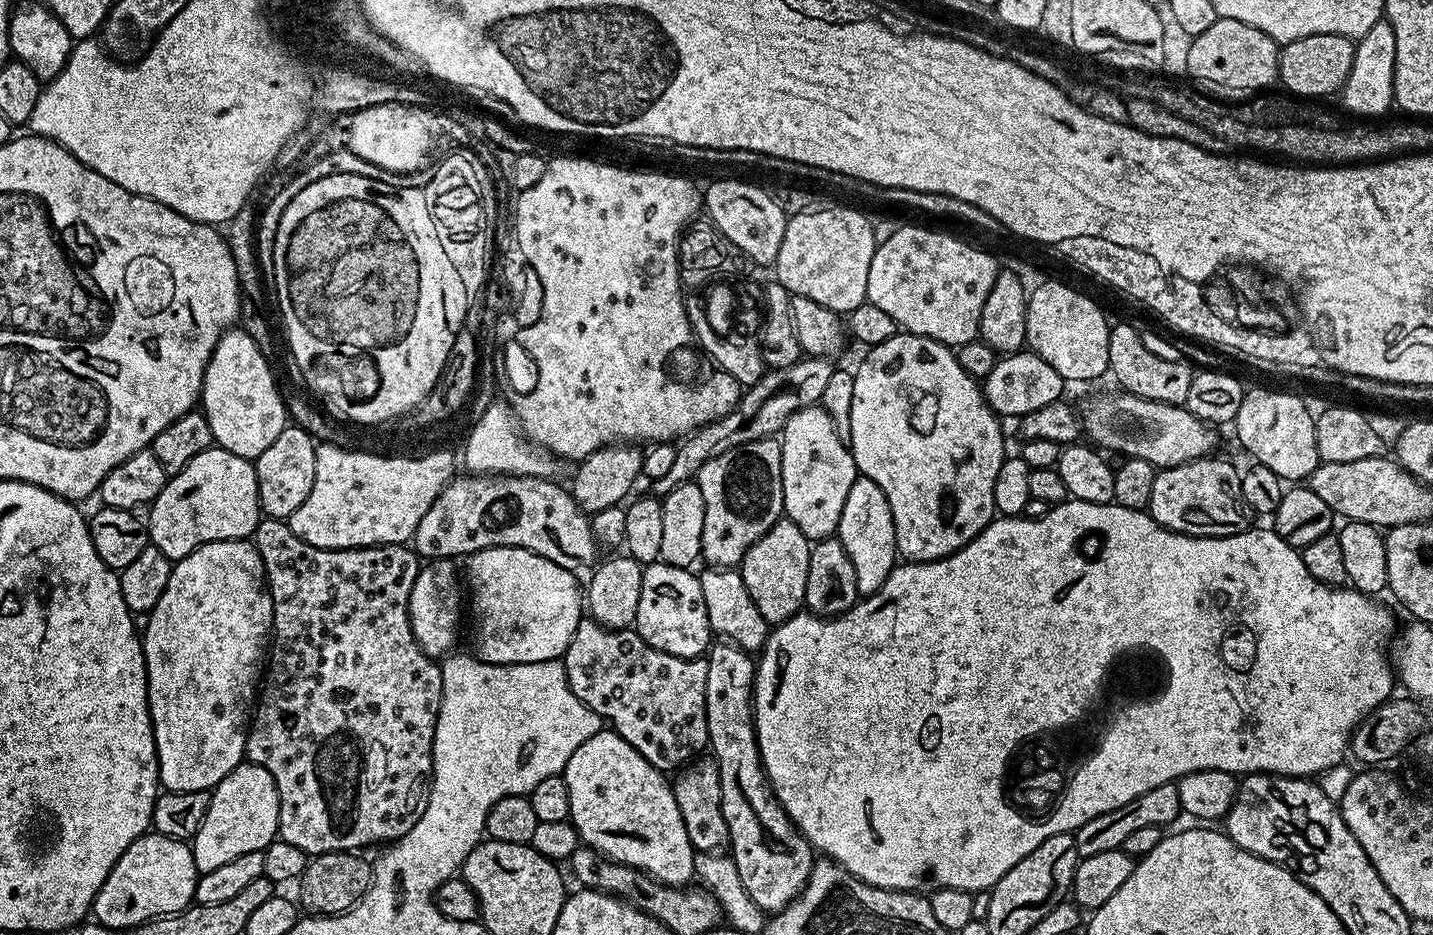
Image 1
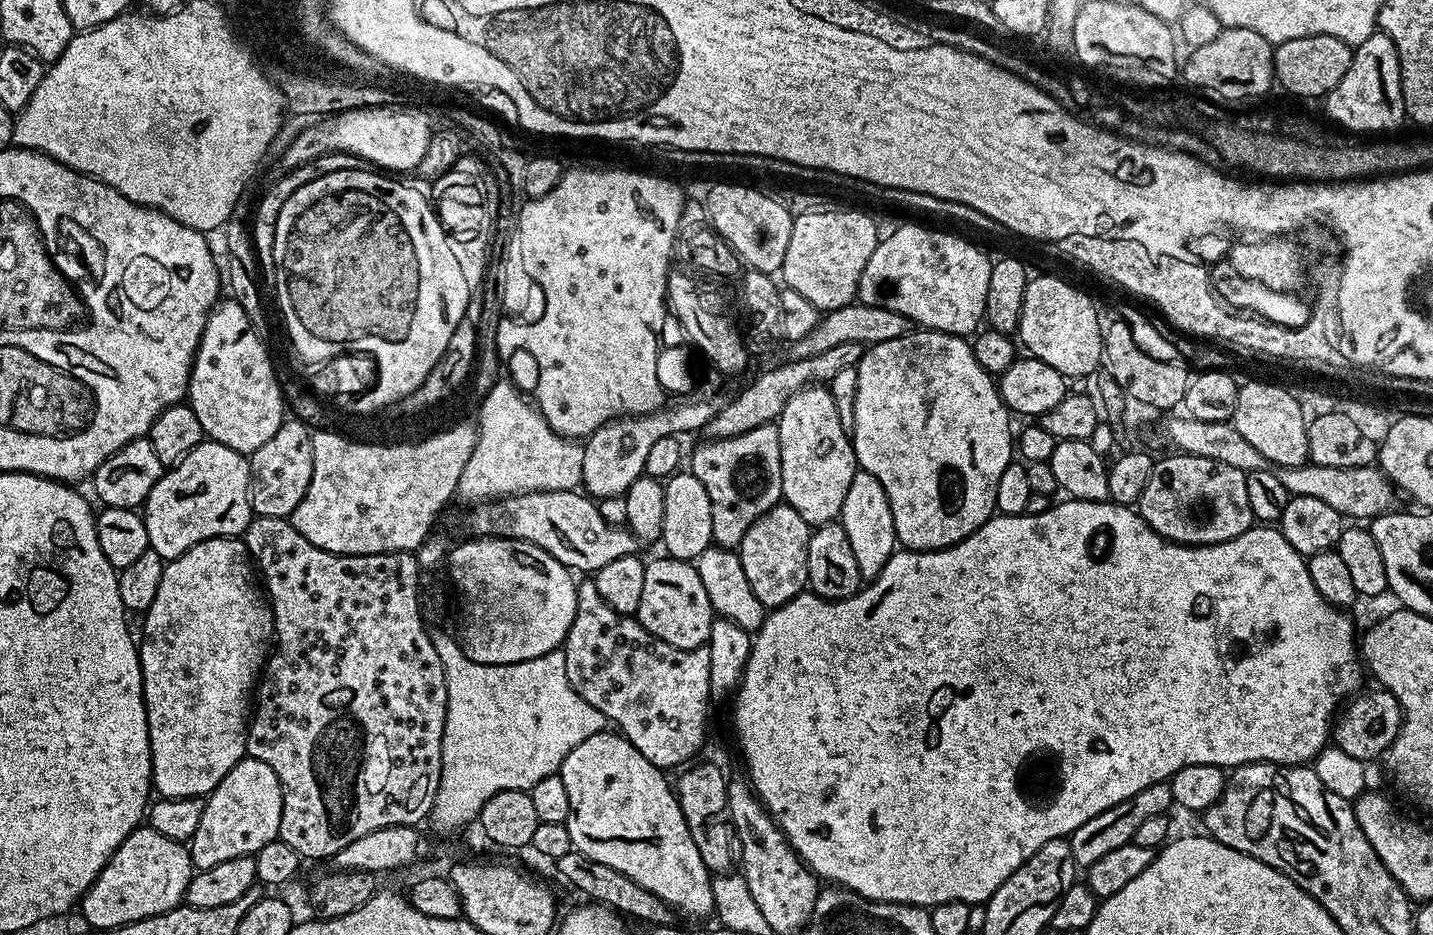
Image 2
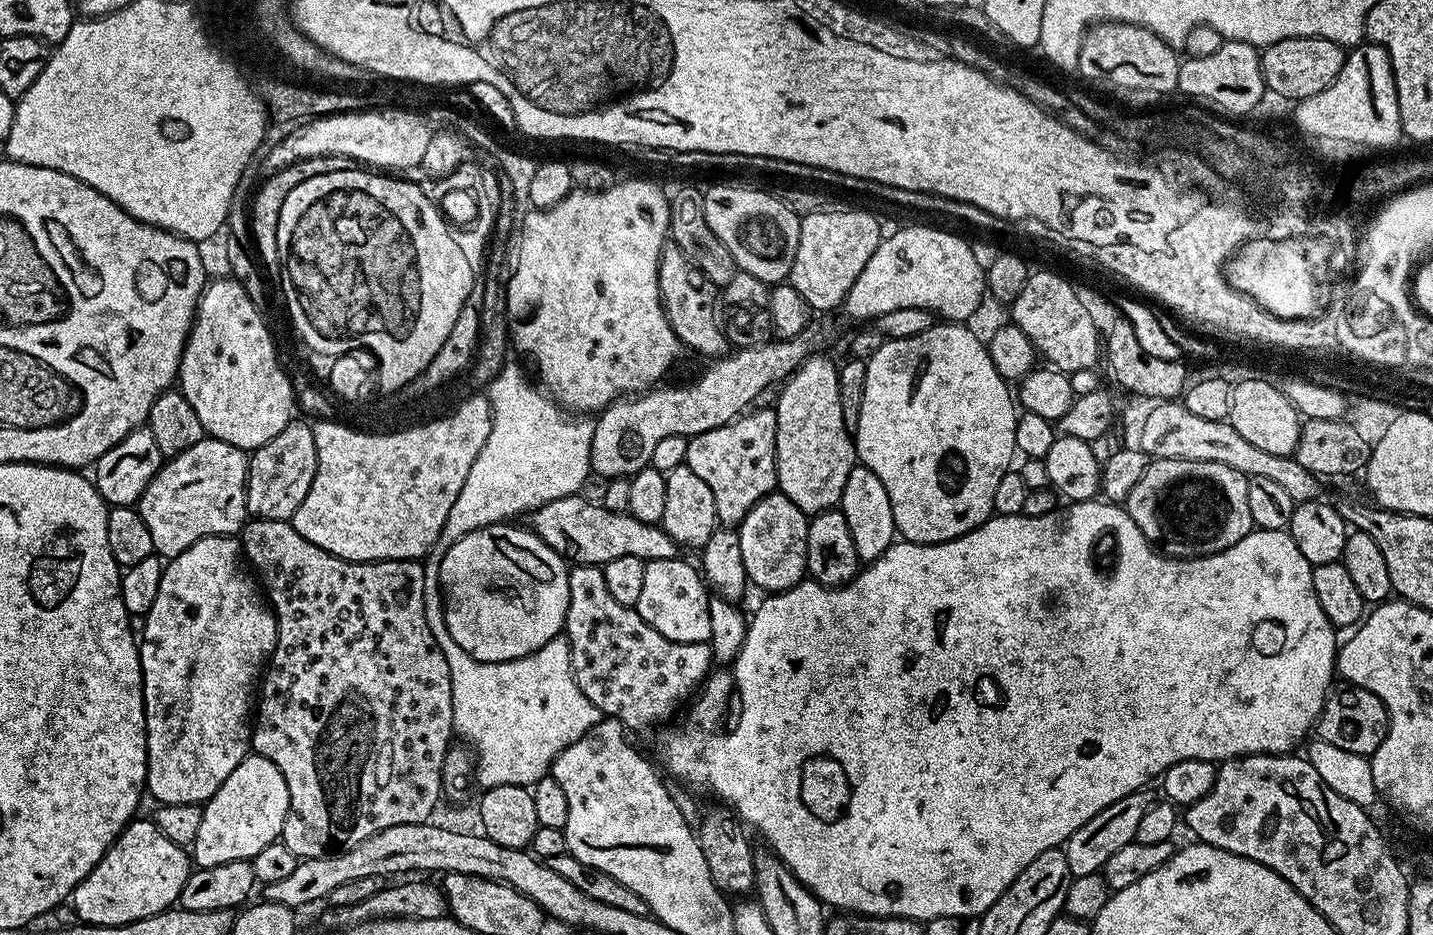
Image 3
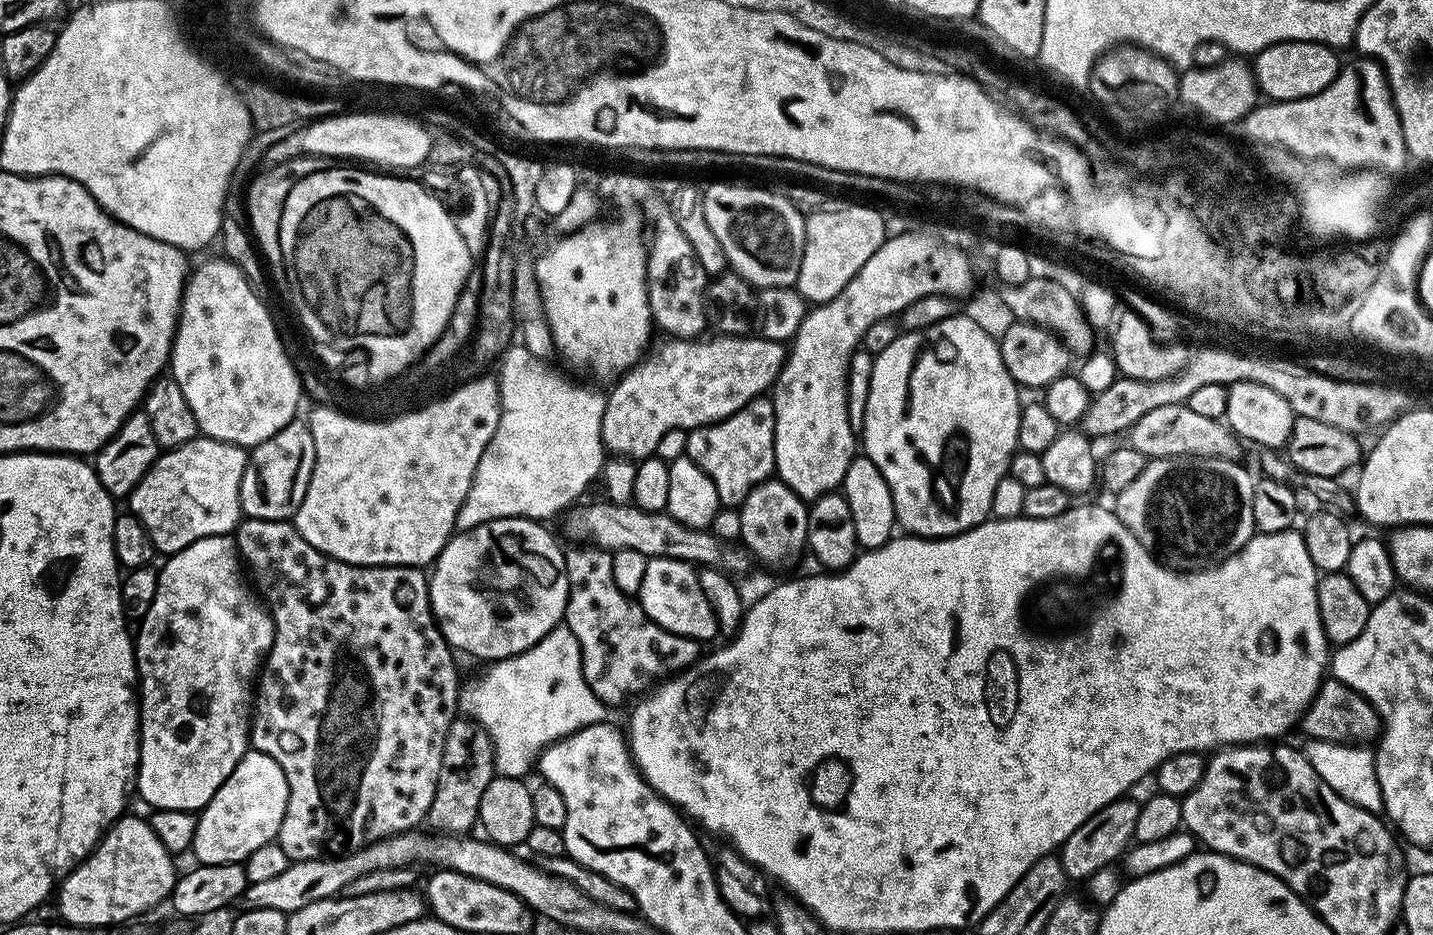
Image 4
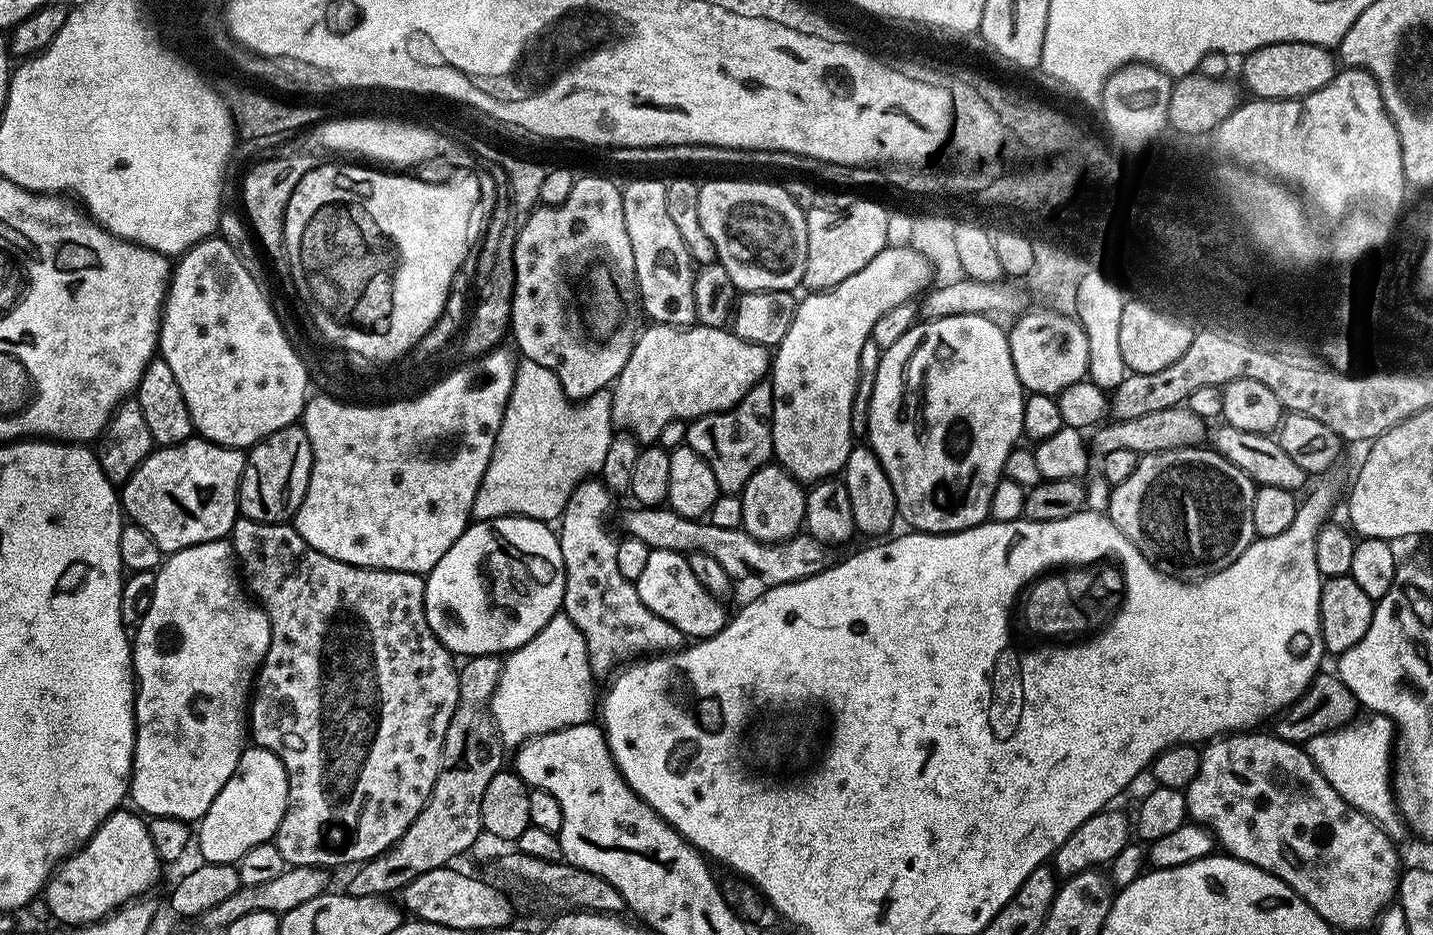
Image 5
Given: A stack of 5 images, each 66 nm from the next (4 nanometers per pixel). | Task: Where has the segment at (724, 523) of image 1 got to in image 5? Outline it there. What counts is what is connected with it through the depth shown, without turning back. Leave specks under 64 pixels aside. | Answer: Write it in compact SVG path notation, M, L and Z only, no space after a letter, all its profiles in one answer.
M768 382L756 384L730 410L711 412L700 416L688 424L687 444L695 452L702 454L714 470L721 493L739 494L743 492L746 482L764 465L773 459L772 450L772 403L774 394Z

